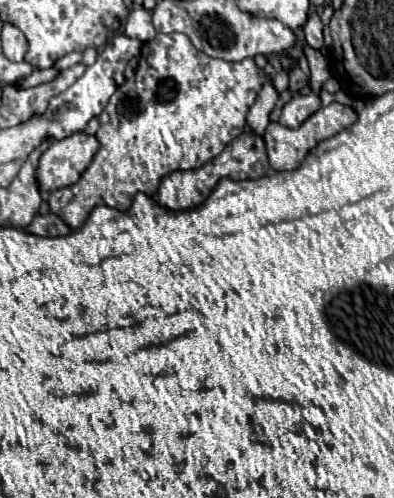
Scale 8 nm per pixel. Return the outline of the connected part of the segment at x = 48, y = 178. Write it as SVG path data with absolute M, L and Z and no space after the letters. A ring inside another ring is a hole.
M85 132L63 138L61 142L51 142L51 146L41 154L35 170L39 190L53 192L77 182L95 152L97 138L87 136Z

